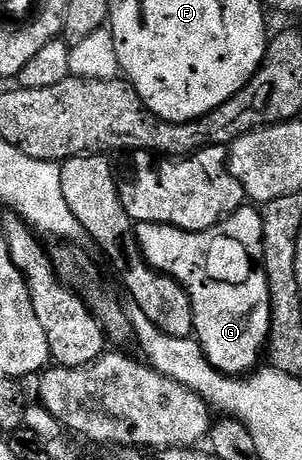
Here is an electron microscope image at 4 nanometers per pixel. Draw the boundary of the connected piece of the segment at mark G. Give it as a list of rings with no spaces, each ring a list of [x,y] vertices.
[[[258,208],[238,209],[219,224],[200,233],[186,233],[184,229],[161,223],[138,223],[135,238],[145,259],[158,273],[169,275],[185,287],[193,303],[193,337],[205,351],[211,366],[231,377],[250,374],[260,364],[259,356],[262,353],[264,356],[271,336],[271,288],[263,262],[262,212]]]

